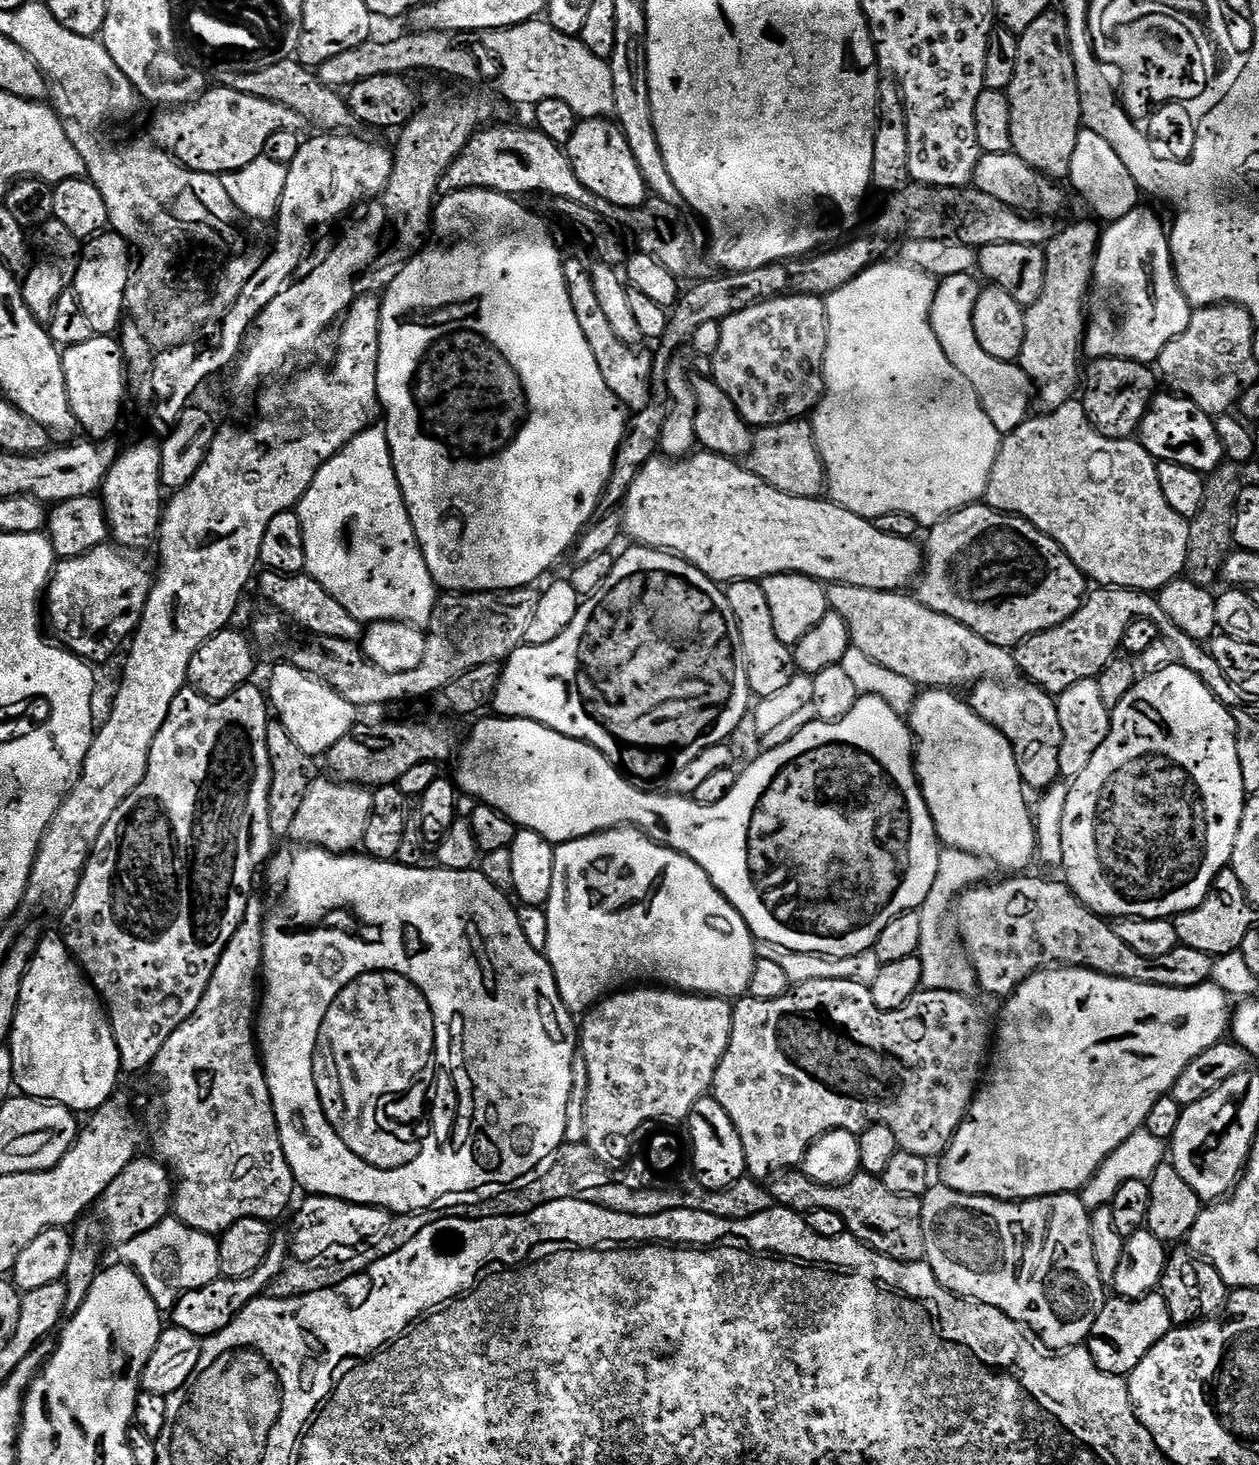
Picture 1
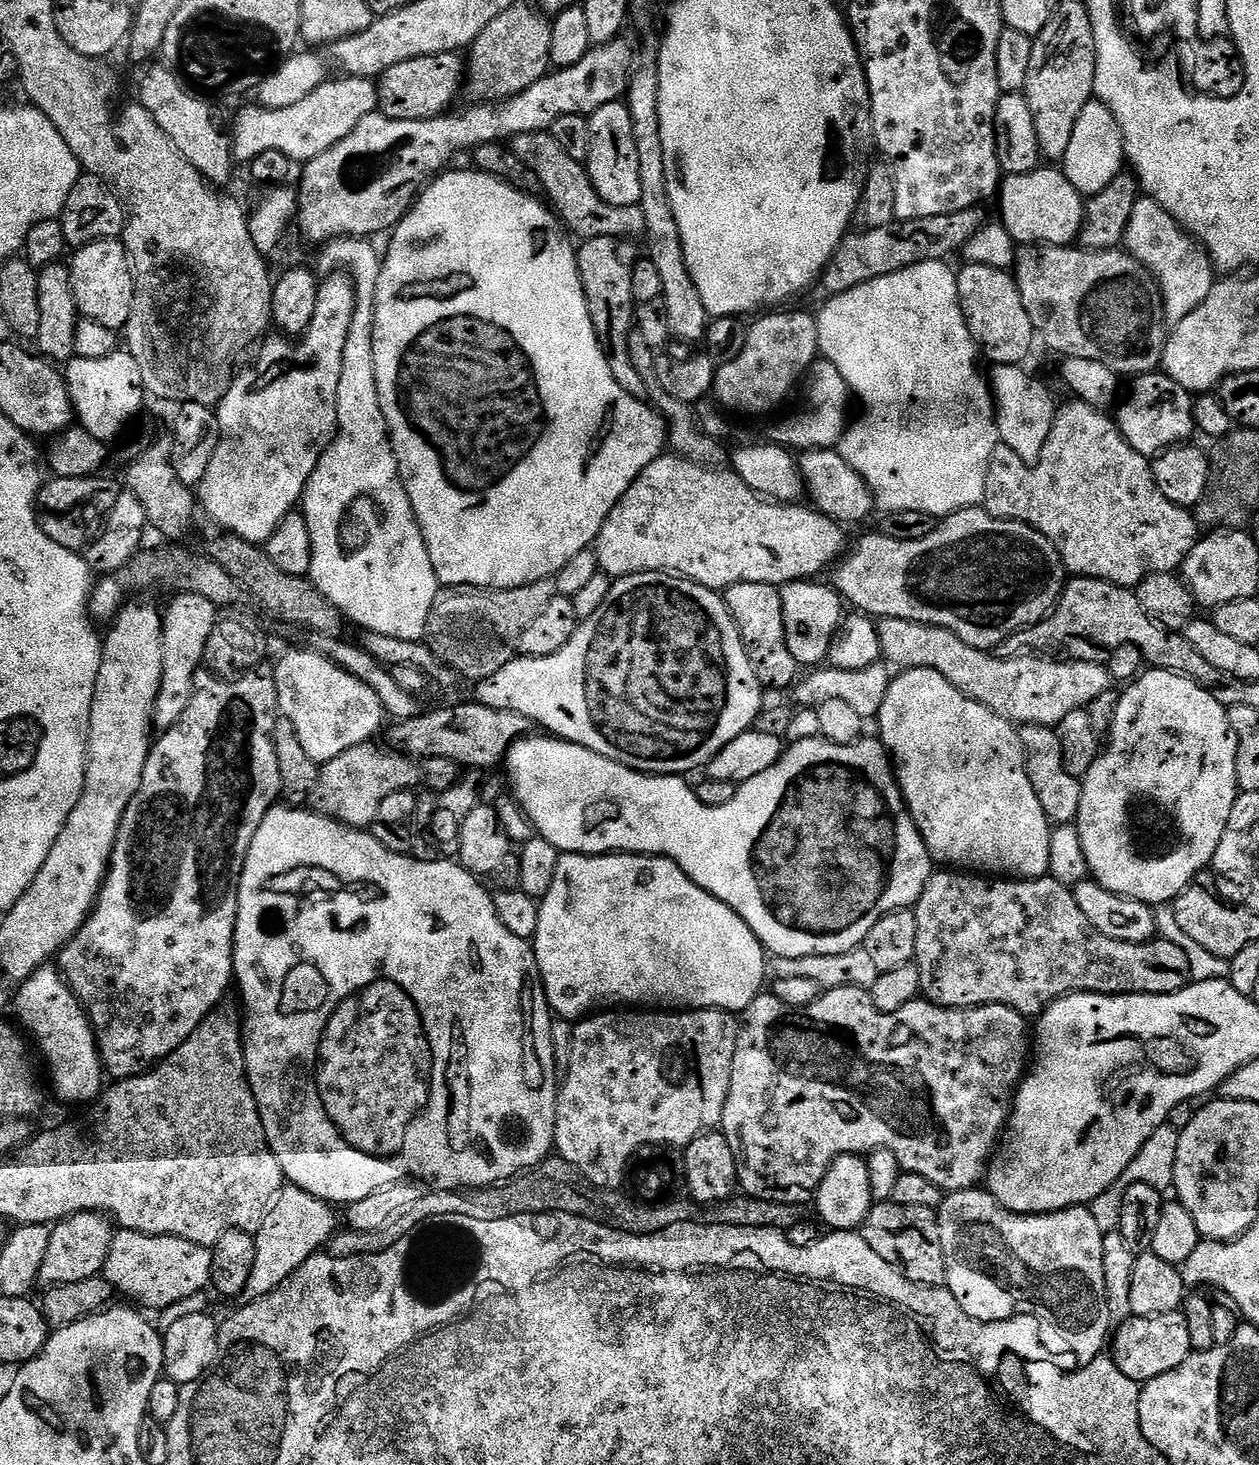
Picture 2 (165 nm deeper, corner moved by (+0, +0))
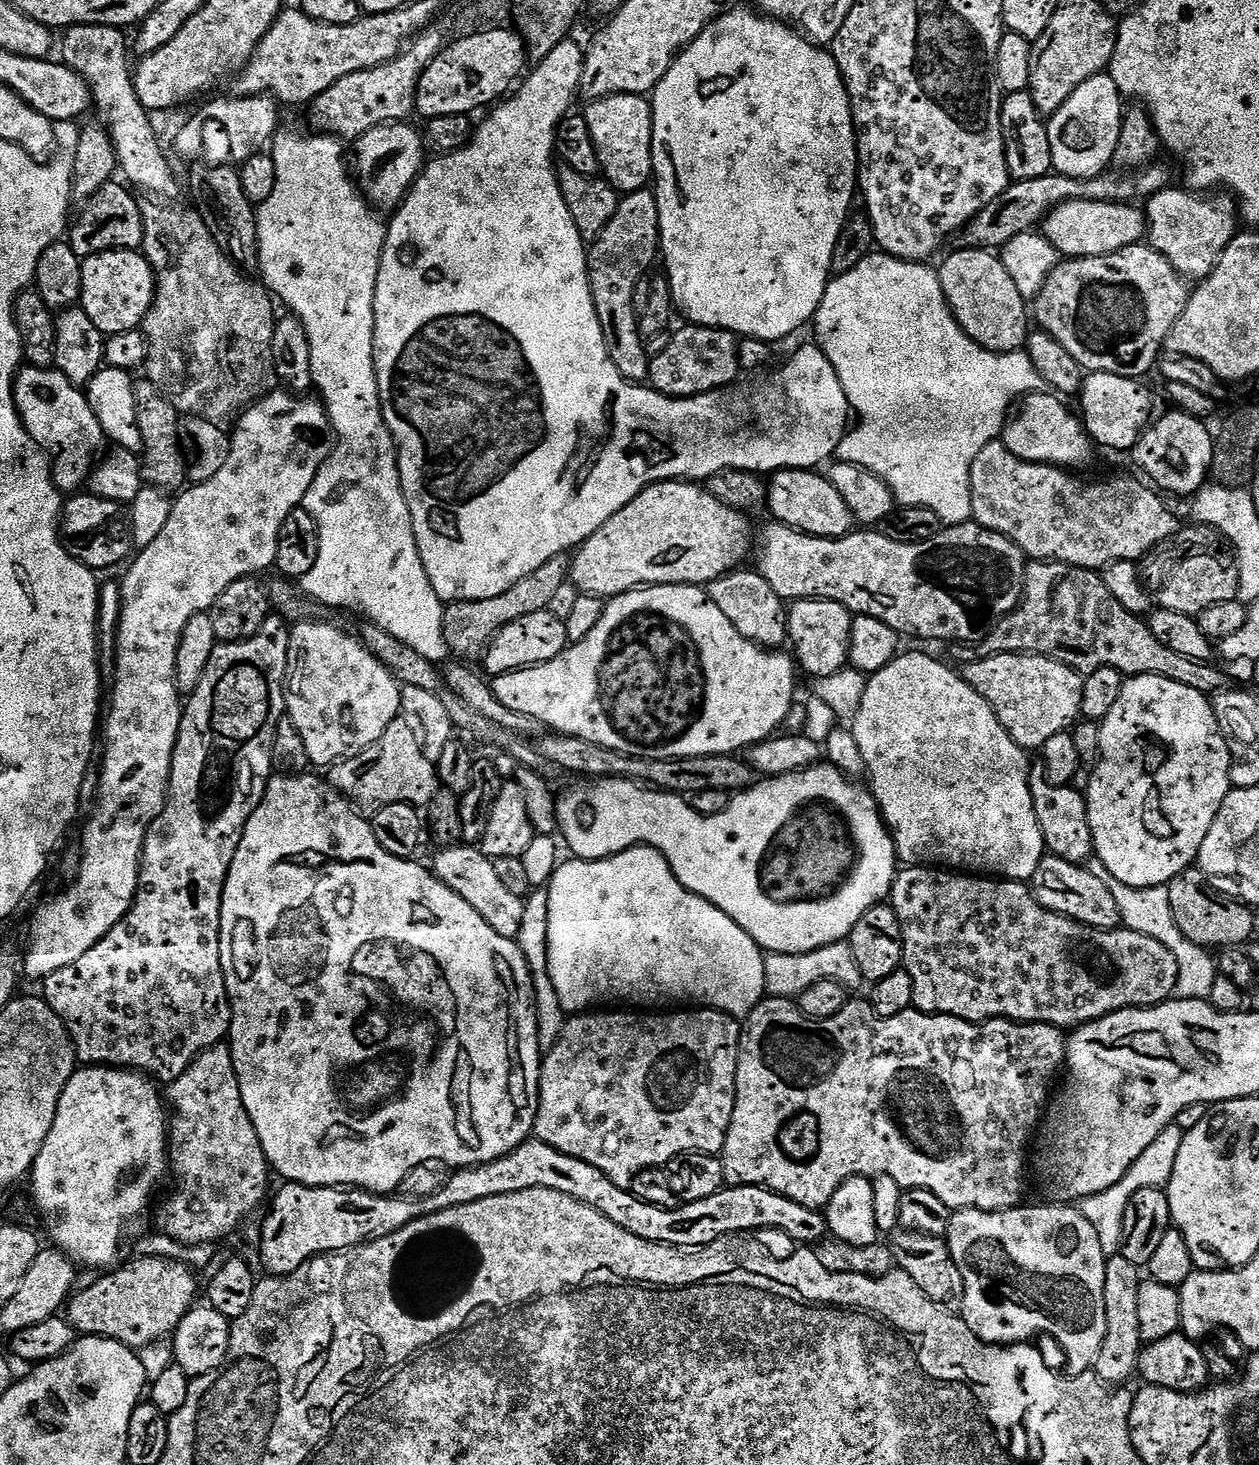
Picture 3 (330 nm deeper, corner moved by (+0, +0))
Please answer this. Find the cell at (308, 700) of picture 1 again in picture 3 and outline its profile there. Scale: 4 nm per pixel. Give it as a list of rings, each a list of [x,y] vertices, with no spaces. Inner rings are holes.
[[[300,622],[290,631],[290,654],[288,655],[288,678],[286,681],[286,716],[294,722],[302,742],[306,742],[306,751],[310,754],[313,765],[327,770],[344,760],[353,760],[382,734],[386,726],[401,715],[400,692],[402,685],[374,658],[367,645],[335,628],[332,624]]]

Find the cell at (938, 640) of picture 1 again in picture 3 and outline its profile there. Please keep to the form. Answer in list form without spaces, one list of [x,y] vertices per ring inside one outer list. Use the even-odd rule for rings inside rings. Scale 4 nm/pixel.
[[[993,652],[981,655],[981,660],[968,664],[962,668],[964,681],[974,689],[996,711],[996,717],[1002,726],[1014,738],[1014,742],[1022,749],[1043,750],[1046,742],[1054,738],[1054,734],[1062,734],[1075,729],[1081,719],[1082,690],[1084,676],[1075,672],[1070,666],[1058,662],[1054,658],[1045,656],[1026,656],[1022,652]]]

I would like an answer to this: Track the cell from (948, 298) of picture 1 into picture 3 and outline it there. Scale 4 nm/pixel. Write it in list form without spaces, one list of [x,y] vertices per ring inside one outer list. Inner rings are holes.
[[[1033,394],[1015,409],[1002,433],[1010,454],[1031,464],[1054,464],[1065,470],[1076,470],[1079,464],[1091,458],[1093,441],[1086,435],[1081,421],[1075,415],[1072,417],[1059,402],[1052,394]]]

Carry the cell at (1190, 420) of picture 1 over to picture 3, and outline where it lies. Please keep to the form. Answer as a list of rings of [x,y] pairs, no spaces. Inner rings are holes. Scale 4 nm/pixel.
[[[1105,372],[1091,373],[1085,379],[1084,387],[1078,397],[1081,412],[1079,415],[1082,417],[1085,433],[1099,447],[1101,444],[1104,448],[1127,453],[1140,441],[1140,435],[1144,433],[1154,416],[1152,396],[1140,384],[1143,383],[1139,379]]]

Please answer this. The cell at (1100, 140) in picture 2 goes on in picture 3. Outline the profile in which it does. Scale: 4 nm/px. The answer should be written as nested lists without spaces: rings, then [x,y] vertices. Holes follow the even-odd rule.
[[[1101,74],[1082,82],[1070,98],[1048,121],[1052,167],[1059,175],[1075,180],[1092,180],[1109,171],[1118,134],[1124,121],[1125,101],[1110,74]]]

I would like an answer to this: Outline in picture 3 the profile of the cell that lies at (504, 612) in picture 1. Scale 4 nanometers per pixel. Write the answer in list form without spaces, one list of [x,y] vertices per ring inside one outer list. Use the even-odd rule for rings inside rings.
[[[567,555],[555,556],[546,562],[534,574],[522,578],[506,594],[498,594],[498,598],[485,600],[458,600],[449,603],[444,609],[444,637],[448,643],[449,653],[460,662],[476,662],[487,652],[490,642],[505,628],[518,618],[526,618],[526,614],[543,612],[548,607],[550,598],[570,580],[570,560]]]

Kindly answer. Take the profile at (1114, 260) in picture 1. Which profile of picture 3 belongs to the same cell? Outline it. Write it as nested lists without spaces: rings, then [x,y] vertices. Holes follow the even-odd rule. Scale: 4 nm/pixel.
[[[1173,186],[1166,190],[1147,197],[1146,205],[1146,240],[1151,248],[1158,250],[1174,266],[1179,276],[1188,282],[1199,282],[1205,280],[1218,266],[1224,251],[1230,246],[1230,242],[1238,234],[1238,204],[1228,194],[1197,194],[1183,187]]]

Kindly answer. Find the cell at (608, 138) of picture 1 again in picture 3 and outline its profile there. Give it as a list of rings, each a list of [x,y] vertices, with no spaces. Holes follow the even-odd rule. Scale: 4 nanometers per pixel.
[[[622,94],[591,101],[583,109],[586,126],[590,126],[590,138],[594,138],[594,150],[598,150],[598,162],[603,179],[617,193],[642,192],[653,179],[652,170],[652,105],[644,96]]]

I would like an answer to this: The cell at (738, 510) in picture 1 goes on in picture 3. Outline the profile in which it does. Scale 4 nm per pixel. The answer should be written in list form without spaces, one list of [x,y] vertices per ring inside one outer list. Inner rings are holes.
[[[664,480],[660,484],[652,484],[648,488],[643,488],[631,502],[622,506],[614,518],[610,518],[605,524],[597,530],[586,543],[581,544],[575,549],[574,555],[570,560],[570,580],[580,589],[585,596],[599,596],[601,598],[611,598],[621,596],[624,592],[629,592],[635,588],[643,588],[654,584],[694,584],[697,586],[707,586],[713,584],[718,578],[722,578],[727,572],[735,572],[741,567],[744,559],[751,557],[754,552],[754,528],[745,513],[734,510],[718,498],[714,498],[708,493],[707,487],[701,486],[696,482],[685,482],[682,480]]]

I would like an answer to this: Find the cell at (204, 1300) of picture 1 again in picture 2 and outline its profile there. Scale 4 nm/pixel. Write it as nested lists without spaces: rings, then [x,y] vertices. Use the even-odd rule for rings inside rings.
[[[295,1186],[285,1187],[272,1202],[263,1226],[255,1233],[256,1253],[254,1270],[250,1270],[250,1282],[246,1282],[243,1294],[245,1301],[257,1300],[273,1292],[302,1262],[317,1255],[327,1245],[337,1231],[337,1209],[326,1200],[320,1200],[314,1194]]]

